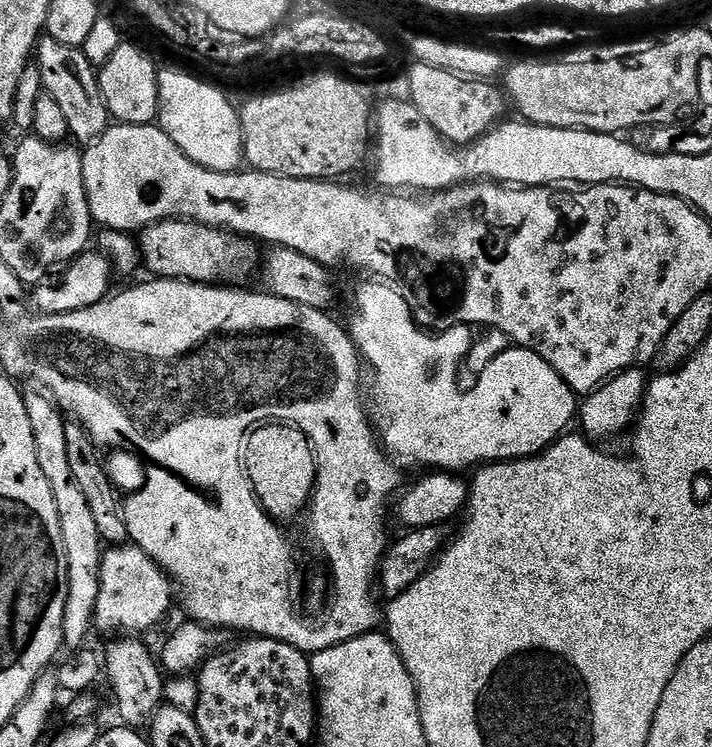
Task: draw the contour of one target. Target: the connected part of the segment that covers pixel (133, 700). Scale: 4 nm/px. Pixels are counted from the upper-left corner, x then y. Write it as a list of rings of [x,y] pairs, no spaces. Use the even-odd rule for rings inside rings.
[[[116,638],[102,656],[102,664],[106,669],[106,680],[112,687],[112,696],[116,699],[116,712],[120,715],[119,723],[125,728],[137,730],[151,729],[156,712],[165,703],[165,673],[158,663],[157,657],[143,644],[140,638]]]

